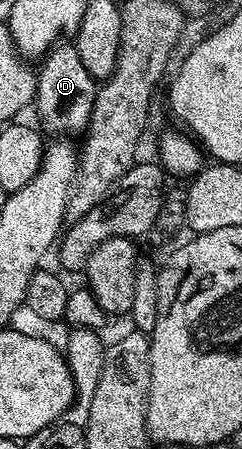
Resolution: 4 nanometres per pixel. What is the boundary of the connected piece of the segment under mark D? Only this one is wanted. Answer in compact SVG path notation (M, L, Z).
M74 44L52 45L37 65L33 109L39 112L38 128L44 134L52 133L50 136L55 139L70 138L70 133L82 134L91 122L96 88L97 82L85 71L85 63L81 63L81 55L77 55Z

